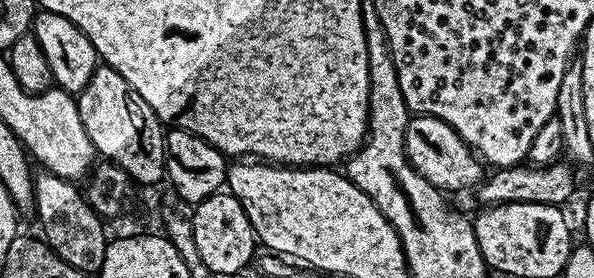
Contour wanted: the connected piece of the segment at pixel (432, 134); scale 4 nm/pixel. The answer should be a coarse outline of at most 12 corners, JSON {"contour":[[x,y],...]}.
{"contour":[[409,119],[404,153],[445,194],[475,189],[485,165],[449,124]]}

